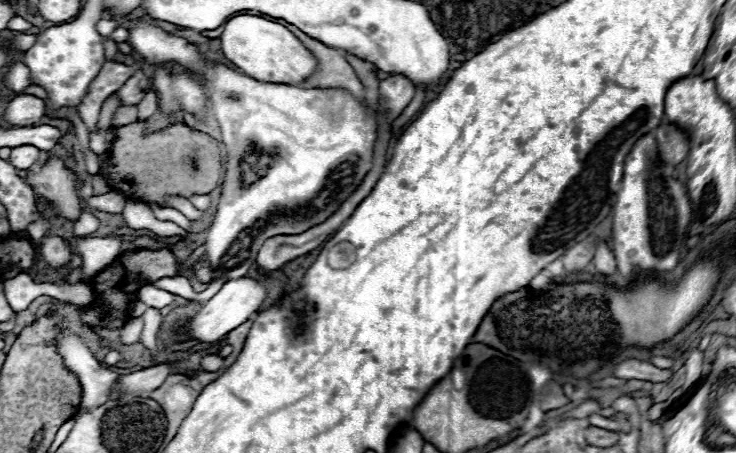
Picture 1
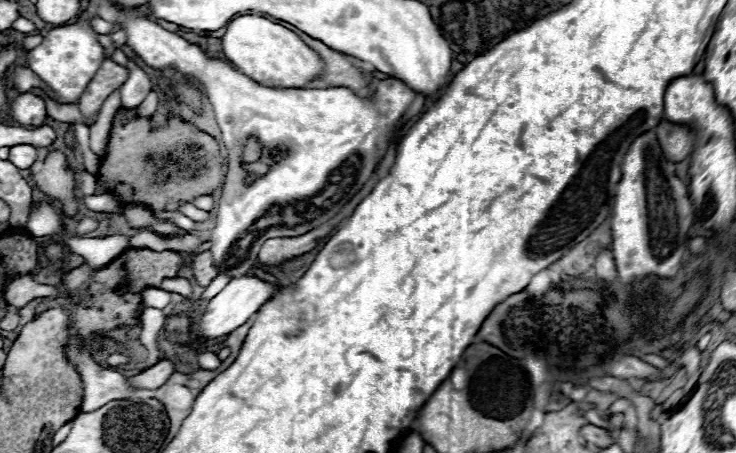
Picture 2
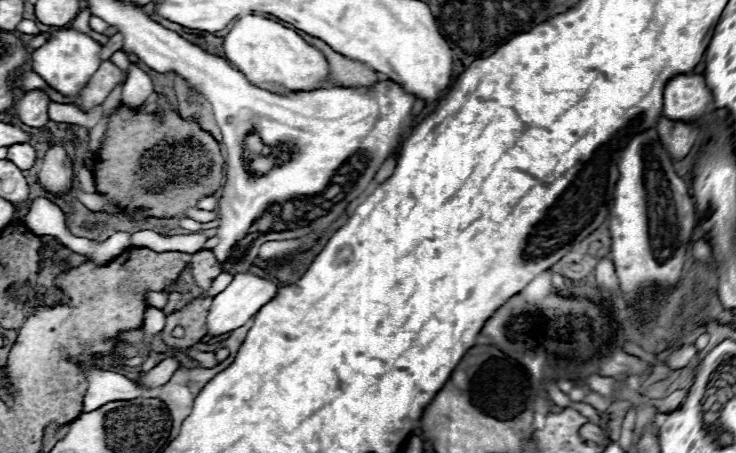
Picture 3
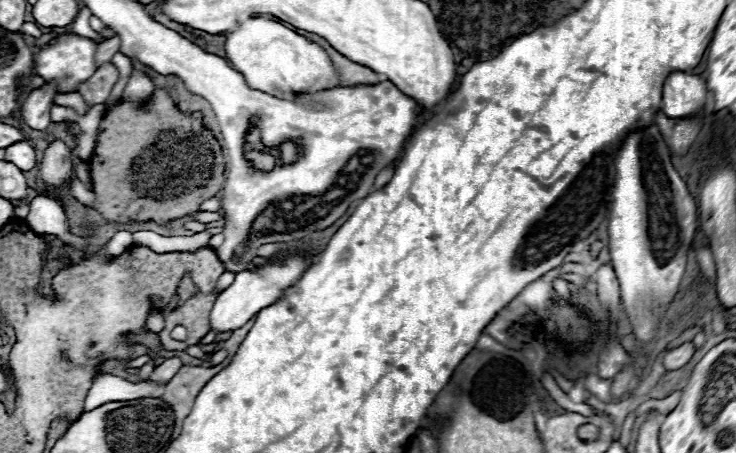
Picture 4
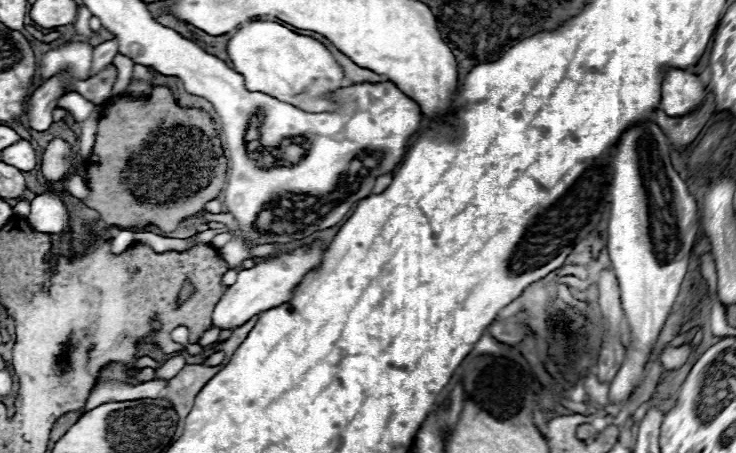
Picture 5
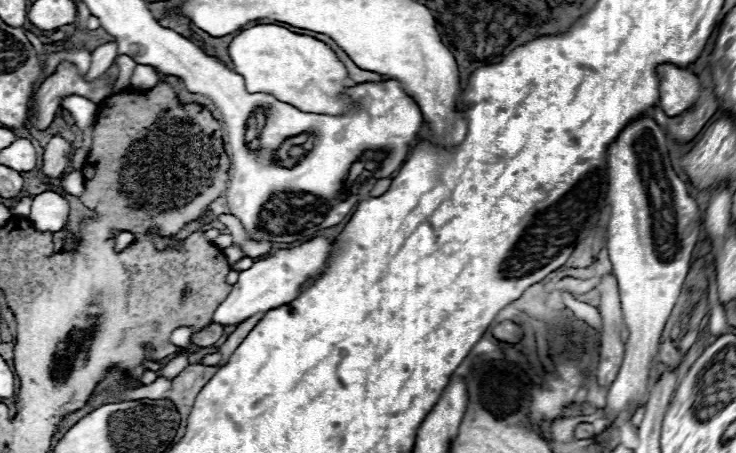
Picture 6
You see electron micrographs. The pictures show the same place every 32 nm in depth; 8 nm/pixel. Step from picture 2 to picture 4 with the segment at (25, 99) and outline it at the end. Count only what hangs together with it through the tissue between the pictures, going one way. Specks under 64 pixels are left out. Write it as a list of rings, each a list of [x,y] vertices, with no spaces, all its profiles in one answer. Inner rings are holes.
[[[44,84],[42,88],[36,88],[26,94],[26,98],[20,102],[20,118],[34,130],[46,130],[50,124],[50,106],[54,104],[52,98],[56,94],[54,84]]]

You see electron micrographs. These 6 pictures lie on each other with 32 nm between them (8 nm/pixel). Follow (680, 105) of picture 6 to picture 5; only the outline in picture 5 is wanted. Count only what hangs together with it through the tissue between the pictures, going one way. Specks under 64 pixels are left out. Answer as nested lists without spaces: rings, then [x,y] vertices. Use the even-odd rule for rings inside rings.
[[[668,70],[662,82],[662,102],[660,108],[672,116],[678,118],[680,114],[690,114],[704,102],[706,90],[702,80],[696,74],[690,74],[686,70]]]

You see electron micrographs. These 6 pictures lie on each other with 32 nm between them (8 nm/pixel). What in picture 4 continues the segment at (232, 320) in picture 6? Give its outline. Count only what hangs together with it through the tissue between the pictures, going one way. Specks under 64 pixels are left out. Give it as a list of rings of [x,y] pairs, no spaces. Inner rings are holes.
[[[292,254],[292,256],[284,256],[280,260],[268,262],[264,266],[258,266],[254,272],[250,272],[250,270],[238,272],[236,278],[234,278],[234,282],[224,292],[218,294],[218,298],[216,298],[214,306],[212,306],[212,312],[210,312],[210,330],[220,334],[220,332],[230,332],[230,330],[236,330],[236,328],[244,326],[262,308],[274,304],[282,296],[282,292],[286,288],[290,288],[292,284],[296,284],[312,262],[316,262],[316,256],[312,260],[306,260],[300,254]]]

